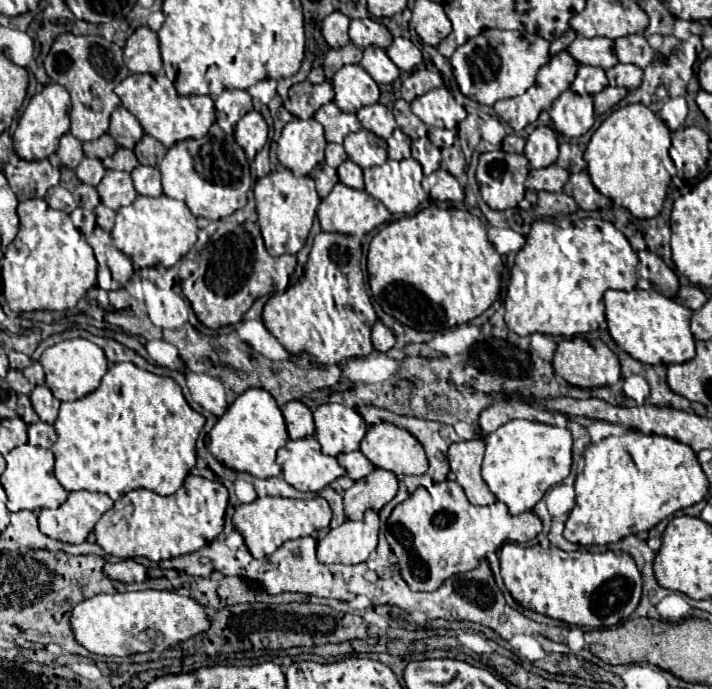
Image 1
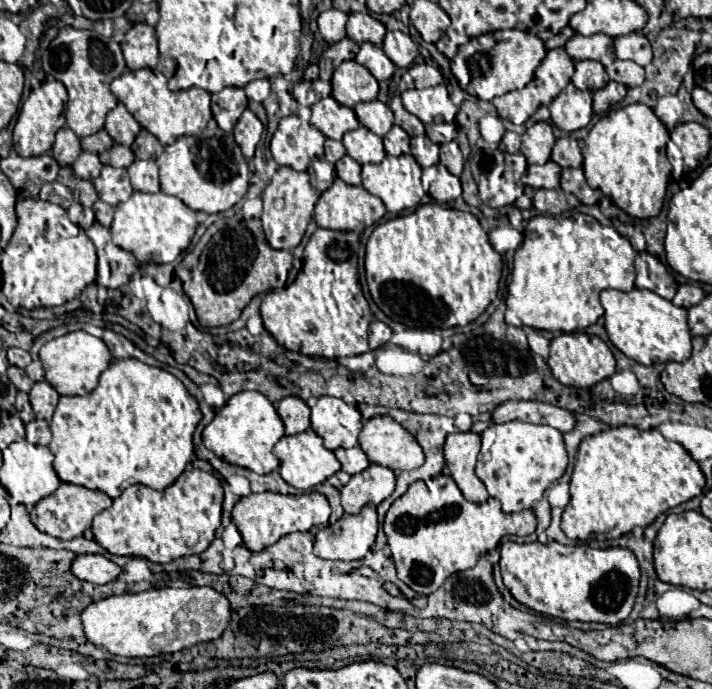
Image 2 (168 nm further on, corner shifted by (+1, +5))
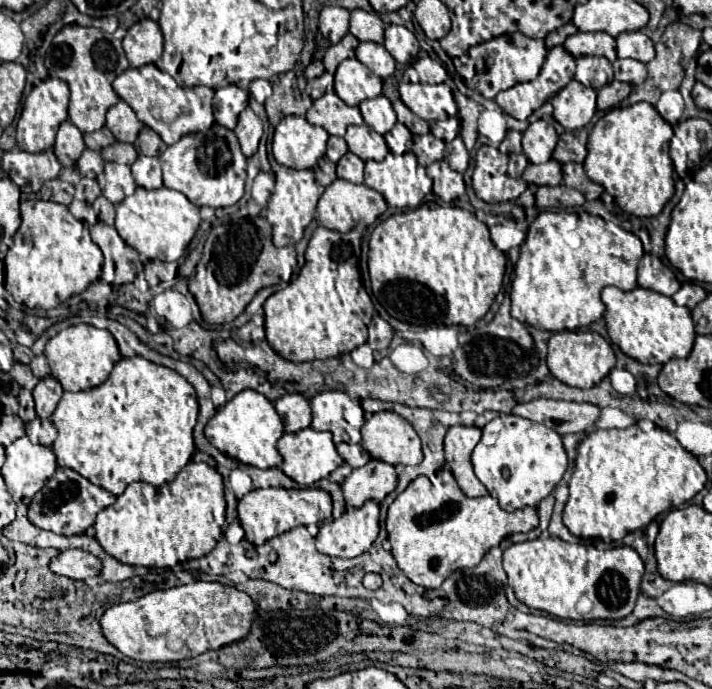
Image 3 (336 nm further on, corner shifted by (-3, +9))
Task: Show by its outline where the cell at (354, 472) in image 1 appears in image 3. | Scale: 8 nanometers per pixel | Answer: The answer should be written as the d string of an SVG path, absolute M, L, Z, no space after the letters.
M342 442L336 446L336 450L344 458L344 462L348 462L352 468L360 468L372 460L370 454L362 448L362 444L344 444Z

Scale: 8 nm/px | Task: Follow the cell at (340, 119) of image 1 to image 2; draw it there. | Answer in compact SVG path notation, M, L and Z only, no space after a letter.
M332 96L322 98L312 106L310 124L332 140L342 140L344 132L356 130L360 126L354 110L338 104Z

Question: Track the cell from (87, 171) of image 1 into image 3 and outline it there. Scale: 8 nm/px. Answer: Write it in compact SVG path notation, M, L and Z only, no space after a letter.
M86 148L86 150L82 152L82 156L78 158L76 166L78 166L78 170L80 170L82 176L96 178L96 176L102 172L102 168L104 168L104 160L102 160L100 152Z

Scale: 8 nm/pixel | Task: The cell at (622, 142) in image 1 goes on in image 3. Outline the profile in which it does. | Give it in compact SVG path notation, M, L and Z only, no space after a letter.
M648 102L612 108L594 124L588 136L586 174L590 180L602 184L624 212L640 218L658 216L674 195L674 164L668 156L672 136L672 126Z

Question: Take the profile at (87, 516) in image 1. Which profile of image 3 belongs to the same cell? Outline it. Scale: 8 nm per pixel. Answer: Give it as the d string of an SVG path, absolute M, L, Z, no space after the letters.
M58 468L56 474L46 482L46 486L32 498L28 508L28 518L34 526L42 530L74 536L74 534L84 534L94 524L98 512L114 502L116 502L114 494L106 492L100 486L94 486L90 480L82 478L78 472L70 468Z

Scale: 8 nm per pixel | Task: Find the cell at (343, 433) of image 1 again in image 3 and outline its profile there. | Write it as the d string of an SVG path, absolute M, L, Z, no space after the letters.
M328 390L310 400L312 428L328 430L334 434L334 444L358 444L360 428L364 424L364 410L360 402L352 400L346 392Z

